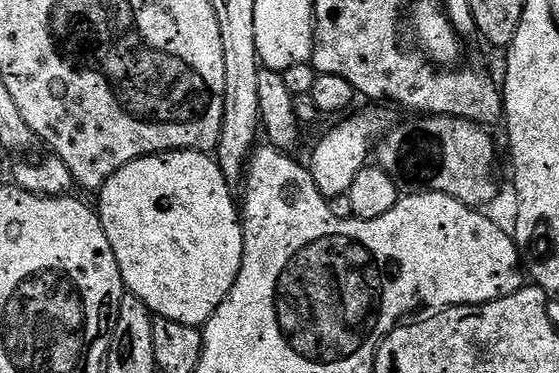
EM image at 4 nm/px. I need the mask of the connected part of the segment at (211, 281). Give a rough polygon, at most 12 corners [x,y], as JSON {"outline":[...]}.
{"outline":[[145,155],[99,189],[126,292],[204,328],[243,219],[216,158]]}

